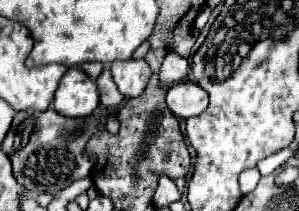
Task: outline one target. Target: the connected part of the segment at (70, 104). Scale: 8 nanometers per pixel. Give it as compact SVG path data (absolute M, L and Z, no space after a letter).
M70 68L60 80L58 92L54 94L54 110L68 118L90 116L100 104L98 88L80 68Z

